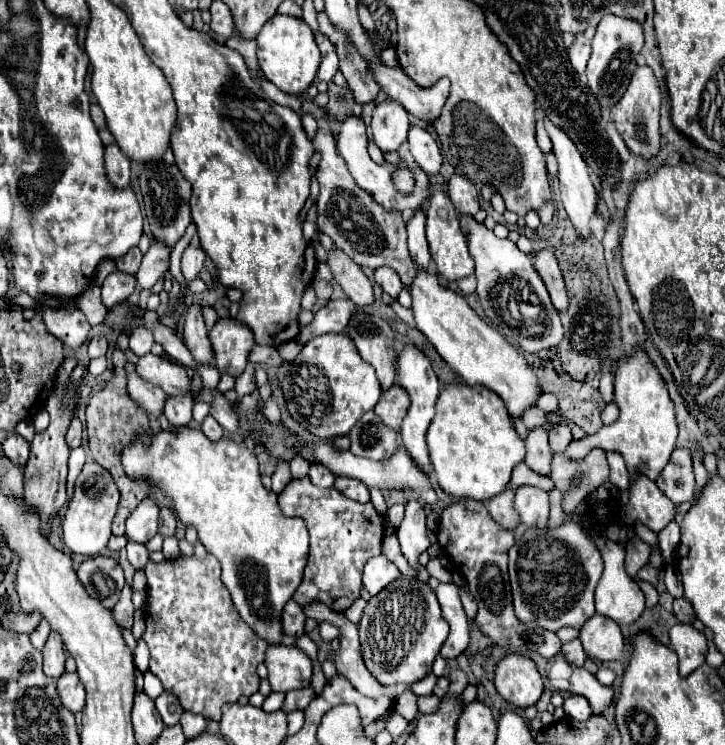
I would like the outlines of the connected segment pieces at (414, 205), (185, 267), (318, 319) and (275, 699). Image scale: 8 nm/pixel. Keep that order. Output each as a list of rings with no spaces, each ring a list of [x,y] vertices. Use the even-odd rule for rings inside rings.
[[[349,116],[345,122],[341,122],[341,130],[339,130],[339,136],[337,136],[337,150],[341,154],[341,158],[347,162],[347,168],[351,172],[351,176],[355,178],[355,182],[373,196],[373,200],[377,204],[381,204],[385,210],[423,210],[425,208],[425,202],[429,198],[429,176],[417,166],[413,172],[417,174],[417,194],[411,194],[409,198],[405,198],[403,194],[397,194],[397,190],[393,190],[393,180],[391,180],[391,172],[395,170],[393,164],[377,164],[371,160],[369,152],[367,152],[367,134],[365,134],[365,124],[361,118],[357,116]]]
[[[187,246],[185,252],[183,252],[183,258],[181,258],[181,272],[185,276],[185,280],[193,280],[197,278],[199,270],[203,268],[203,260],[205,260],[205,252],[199,248],[199,246]]]
[[[331,300],[325,308],[315,312],[315,320],[309,326],[301,326],[297,342],[305,344],[315,336],[327,332],[343,332],[355,314],[355,304],[351,300]]]
[[[271,692],[271,694],[265,698],[263,710],[265,710],[265,712],[275,712],[275,710],[281,710],[283,702],[285,702],[285,694],[281,694],[281,692]]]

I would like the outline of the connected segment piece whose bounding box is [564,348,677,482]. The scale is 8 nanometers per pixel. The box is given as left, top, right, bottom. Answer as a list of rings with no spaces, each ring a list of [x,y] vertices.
[[[641,348],[633,350],[631,356],[625,358],[621,366],[617,366],[615,404],[619,406],[619,418],[613,424],[603,426],[595,436],[585,436],[583,440],[573,442],[564,451],[565,455],[579,458],[585,456],[591,448],[601,448],[605,452],[619,452],[625,458],[629,482],[633,480],[633,474],[643,474],[649,480],[657,480],[675,448],[677,422],[675,422],[675,408],[667,394],[665,382]]]

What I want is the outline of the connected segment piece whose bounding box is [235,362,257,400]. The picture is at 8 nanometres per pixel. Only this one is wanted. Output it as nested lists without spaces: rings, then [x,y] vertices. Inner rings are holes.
[[[249,362],[247,368],[245,368],[245,372],[235,380],[235,392],[237,392],[239,400],[257,390],[257,384],[255,384],[255,378],[253,378],[253,368],[255,366]]]

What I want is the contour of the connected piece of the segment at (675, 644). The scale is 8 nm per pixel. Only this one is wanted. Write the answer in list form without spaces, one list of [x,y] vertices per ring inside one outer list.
[[[675,624],[669,630],[671,648],[679,656],[679,674],[689,676],[701,664],[705,664],[707,656],[707,638],[703,632],[695,630],[691,624]]]

